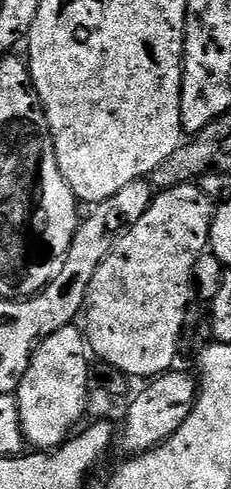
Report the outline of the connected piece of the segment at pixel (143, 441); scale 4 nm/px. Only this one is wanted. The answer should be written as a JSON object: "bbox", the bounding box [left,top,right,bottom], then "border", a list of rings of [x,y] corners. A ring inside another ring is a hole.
{"bbox":[120,370,200,454],"border":[[[171,370],[153,377],[147,383],[150,385],[138,397],[135,395],[129,401],[131,404],[126,412],[126,425],[122,432],[120,428],[120,444],[122,440],[122,448],[126,454],[147,452],[150,448],[164,443],[168,438],[172,438],[172,434],[176,434],[176,430],[180,430],[180,426],[184,426],[188,414],[192,414],[198,402],[200,384],[193,375],[190,377],[188,373],[178,371]]]}

